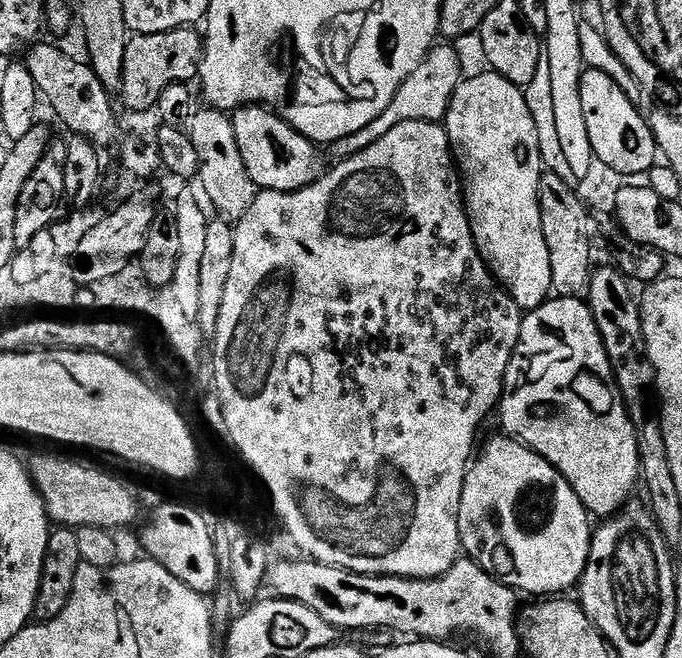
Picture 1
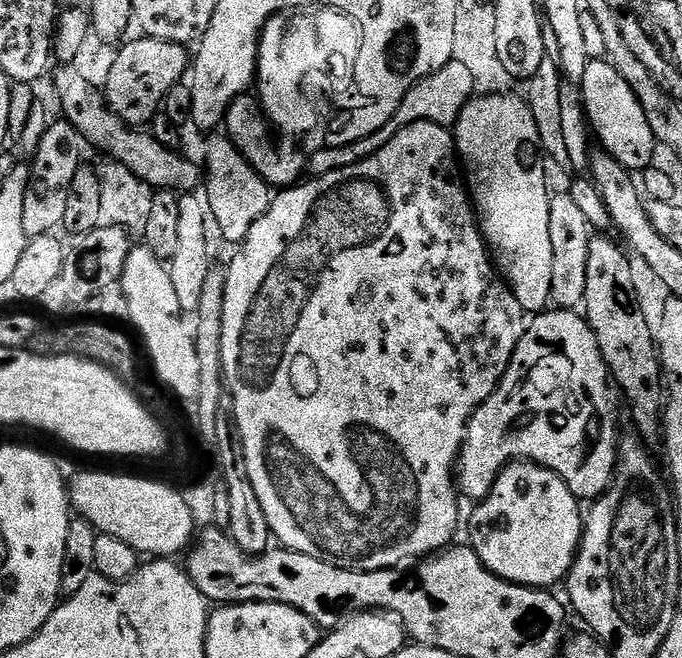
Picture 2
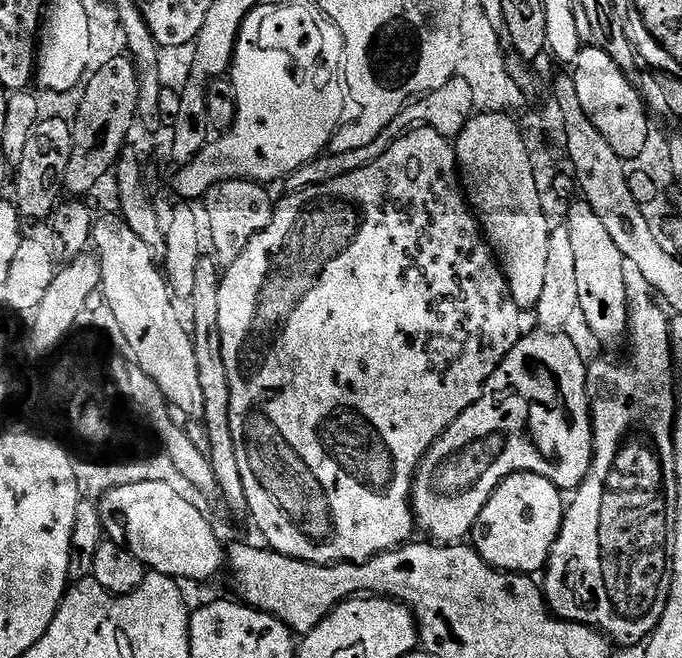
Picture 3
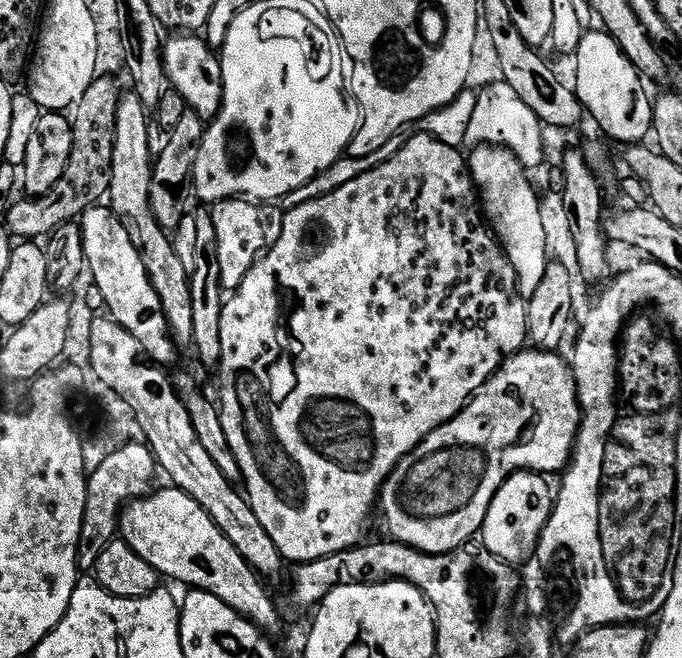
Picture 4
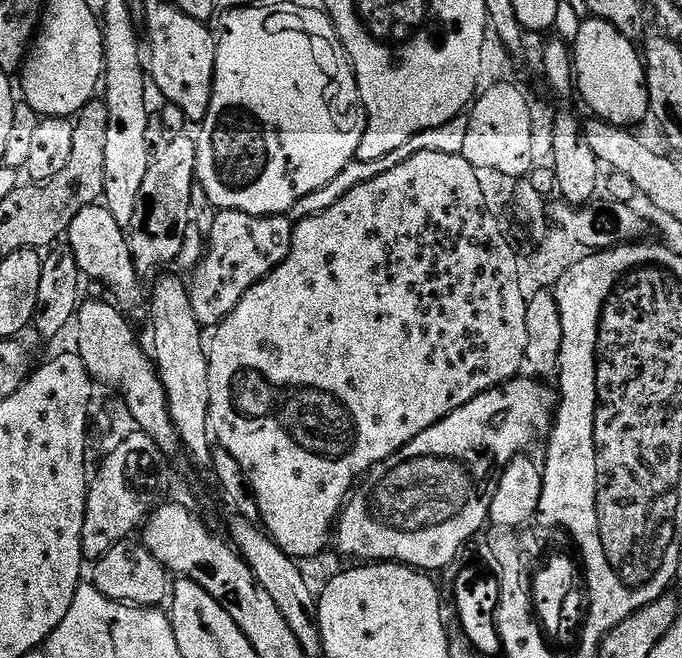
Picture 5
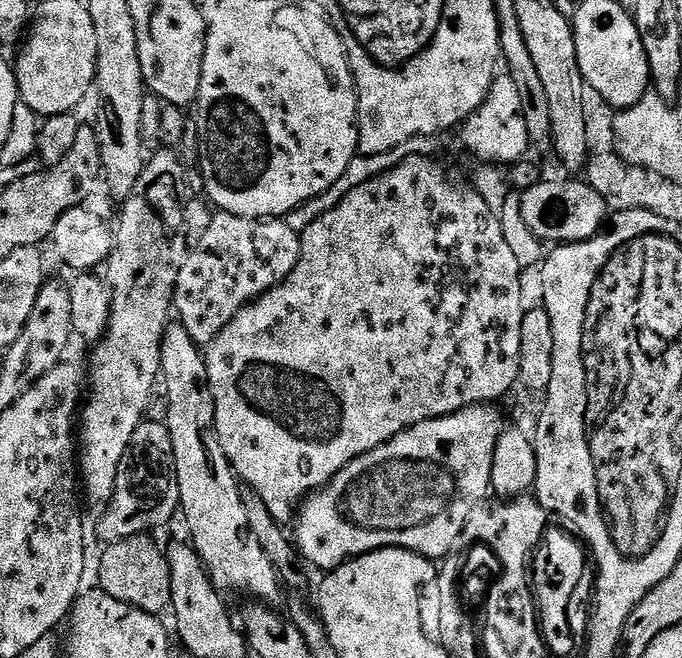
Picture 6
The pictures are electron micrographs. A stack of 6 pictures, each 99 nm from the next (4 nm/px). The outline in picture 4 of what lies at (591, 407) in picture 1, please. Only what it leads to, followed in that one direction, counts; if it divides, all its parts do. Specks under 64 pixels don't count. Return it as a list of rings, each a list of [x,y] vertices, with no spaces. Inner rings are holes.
[[[521,350],[515,356],[509,356],[504,361],[499,372],[495,372],[482,387],[476,391],[476,395],[469,400],[465,408],[458,415],[438,426],[438,430],[431,432],[417,448],[410,454],[406,454],[400,459],[400,464],[388,475],[380,487],[378,497],[378,520],[384,523],[384,528],[391,539],[396,540],[399,544],[405,544],[411,548],[416,548],[419,552],[429,552],[430,554],[442,554],[443,552],[453,552],[456,549],[463,549],[468,539],[472,535],[479,533],[486,522],[486,514],[490,502],[494,498],[496,491],[507,482],[508,477],[513,472],[539,472],[549,474],[548,472],[563,473],[567,469],[569,460],[572,459],[572,450],[576,446],[576,435],[580,429],[580,399],[576,393],[576,379],[572,376],[572,370],[567,359],[564,360],[552,350]]]

